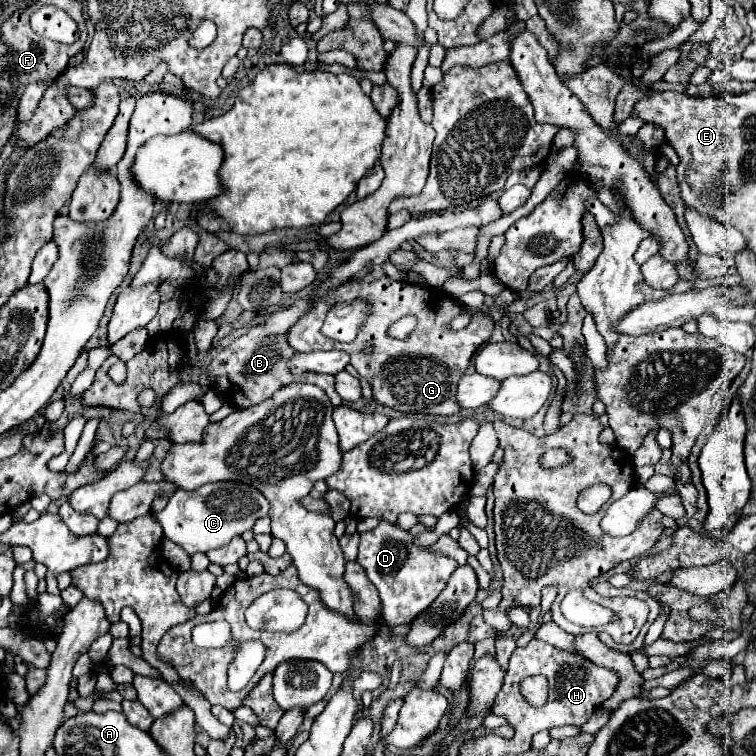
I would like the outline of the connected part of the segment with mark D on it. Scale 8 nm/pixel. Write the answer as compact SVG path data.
M380 520L376 530L360 534L360 552L356 562L366 570L368 580L376 586L382 598L382 614L386 626L410 624L416 614L422 614L444 590L450 574L456 570L458 562L442 554L426 552L414 546L414 536L394 524Z

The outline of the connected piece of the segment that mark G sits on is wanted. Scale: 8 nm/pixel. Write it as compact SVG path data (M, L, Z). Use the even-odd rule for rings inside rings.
M382 276L374 282L350 280L340 286L340 294L330 296L332 302L354 302L358 298L366 300L370 306L370 314L360 328L354 342L344 344L324 338L320 334L324 314L328 312L328 302L316 302L316 308L300 318L288 334L288 342L296 352L314 352L314 350L344 350L350 354L350 364L358 370L362 378L366 378L372 386L372 398L384 406L396 408L400 412L422 412L422 414L438 414L451 416L460 410L456 406L456 386L458 380L464 376L472 354L476 348L486 342L494 332L494 318L476 308L468 308L446 294L442 288L426 288L422 284L408 284L394 280L390 276ZM470 312L472 320L462 330L452 330L450 322L462 314ZM402 316L416 316L420 328L416 334L408 336L404 342L392 340L386 336L386 330L392 322ZM372 346L370 354L364 354L364 348Z

